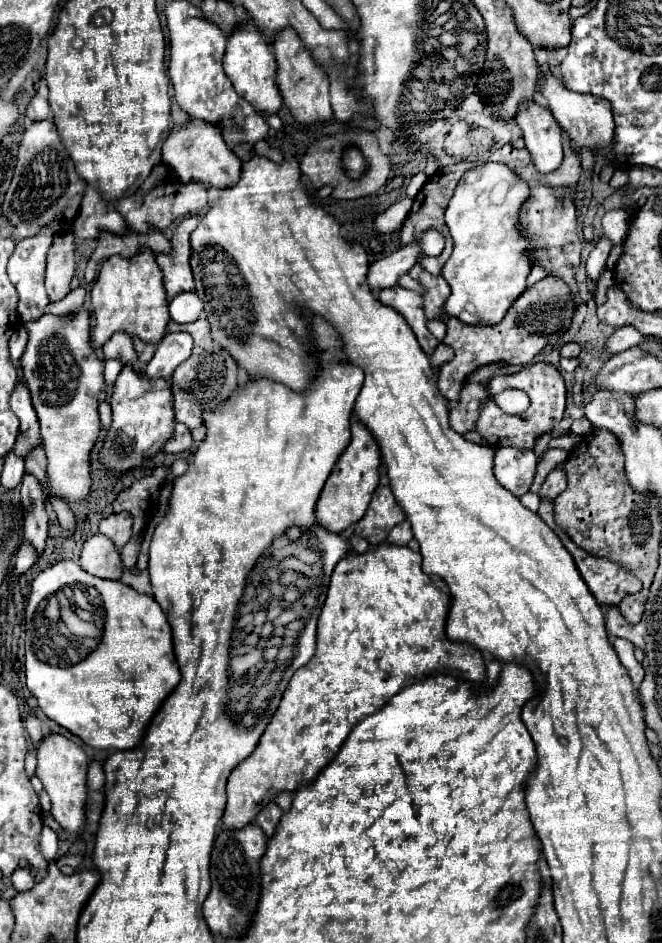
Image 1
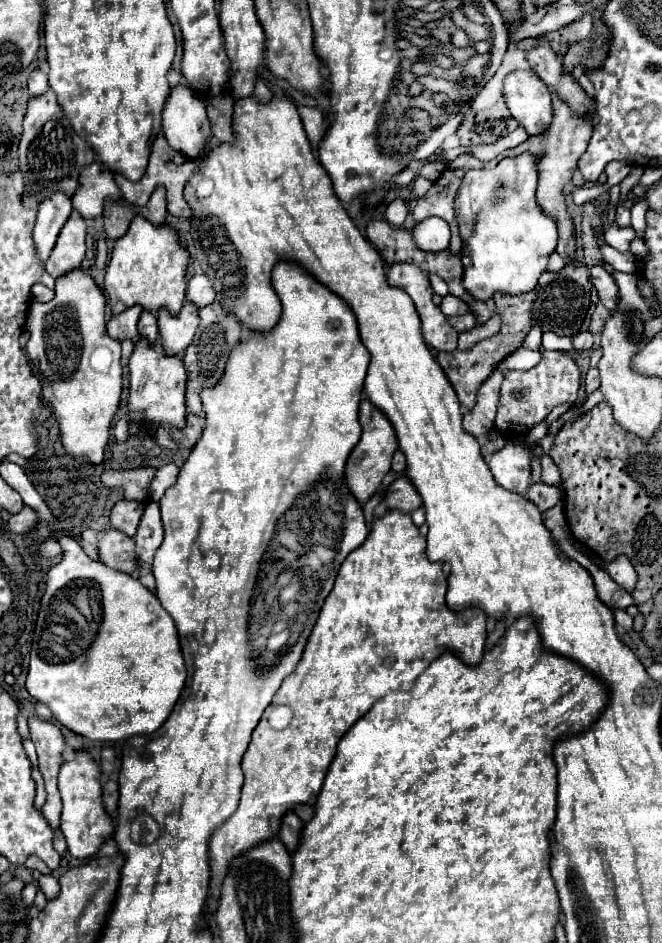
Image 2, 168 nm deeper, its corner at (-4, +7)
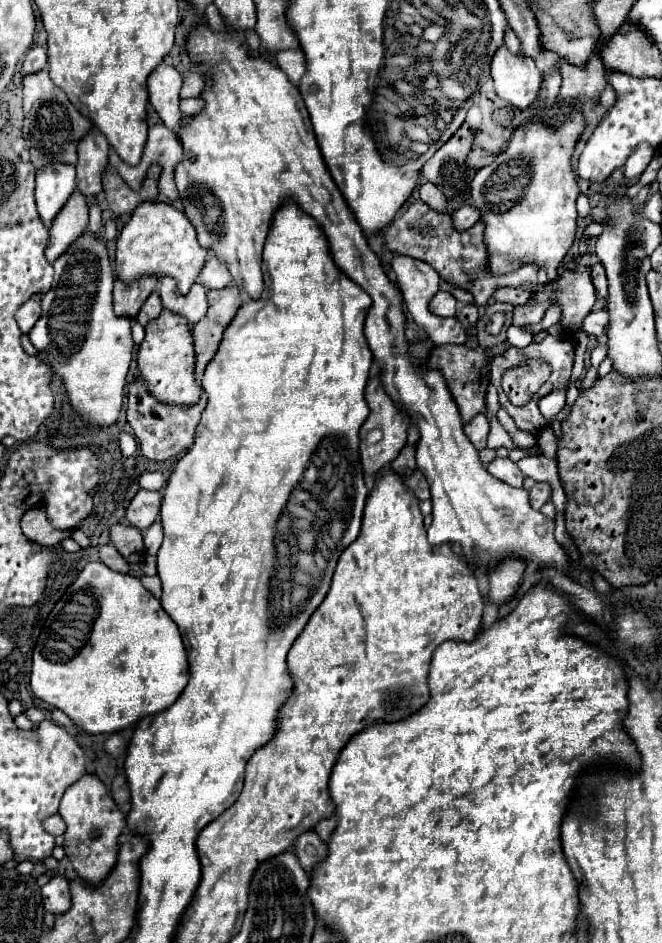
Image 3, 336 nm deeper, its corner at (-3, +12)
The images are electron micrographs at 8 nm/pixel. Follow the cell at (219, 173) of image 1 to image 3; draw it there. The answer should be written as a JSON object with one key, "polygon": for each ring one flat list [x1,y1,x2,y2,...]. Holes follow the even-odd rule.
{"polygon":[[161,64,155,68,155,72,149,76,149,102,163,120,171,132,179,134,181,128,185,128,183,114,179,110,179,92,181,92,183,78,181,74,167,64]]}

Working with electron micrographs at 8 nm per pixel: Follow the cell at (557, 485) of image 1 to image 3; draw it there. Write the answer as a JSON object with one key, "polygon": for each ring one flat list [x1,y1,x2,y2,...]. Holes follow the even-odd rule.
{"polygon":[[537,482,531,488,531,506,535,510,541,510,541,506,545,506,551,498,551,486,547,482]]}

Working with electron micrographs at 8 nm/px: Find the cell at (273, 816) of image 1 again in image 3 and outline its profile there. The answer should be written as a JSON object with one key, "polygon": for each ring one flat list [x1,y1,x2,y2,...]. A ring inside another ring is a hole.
{"polygon":[[307,830,295,838,291,850,297,856,297,860,305,872,311,872,313,864,321,862,327,856,327,846,323,850,323,844,325,842,321,842,321,838,313,830]]}

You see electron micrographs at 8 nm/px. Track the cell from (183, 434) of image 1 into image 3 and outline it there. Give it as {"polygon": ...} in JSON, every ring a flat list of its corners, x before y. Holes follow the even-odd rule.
{"polygon":[[141,378,131,382,127,398,129,398,127,400,127,422,131,424,131,430,141,446,143,456,161,462,161,460,167,460,167,458,191,448,193,438,195,438,195,428,197,428,201,412,203,412,203,408,199,404,189,406,189,408,173,408,167,404,161,404,147,392]]}

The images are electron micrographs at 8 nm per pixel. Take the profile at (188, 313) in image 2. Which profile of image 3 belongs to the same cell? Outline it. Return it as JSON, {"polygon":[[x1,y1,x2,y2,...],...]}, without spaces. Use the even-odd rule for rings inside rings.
{"polygon":[[165,276,159,282,159,296,163,308,167,308,173,314,185,316,191,326,197,324,207,312,207,290,201,284,195,284,185,296,181,296,175,286,175,280]]}

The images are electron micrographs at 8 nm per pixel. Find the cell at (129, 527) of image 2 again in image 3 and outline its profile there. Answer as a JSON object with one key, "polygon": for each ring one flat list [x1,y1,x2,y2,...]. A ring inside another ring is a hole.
{"polygon":[[139,490,129,504,129,508,125,512,125,518,129,520,131,526,135,526,139,530,145,530,147,526,151,526,157,520,159,504,161,504,161,494,159,492]]}

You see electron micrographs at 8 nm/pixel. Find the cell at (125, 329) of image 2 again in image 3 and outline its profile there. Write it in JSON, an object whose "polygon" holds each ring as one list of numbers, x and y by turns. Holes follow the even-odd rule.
{"polygon":[[145,276,145,278,137,280,129,286,115,280,115,290,113,290,113,310,115,310,115,314,133,320,155,286,157,286,157,278,153,278,153,276]]}

